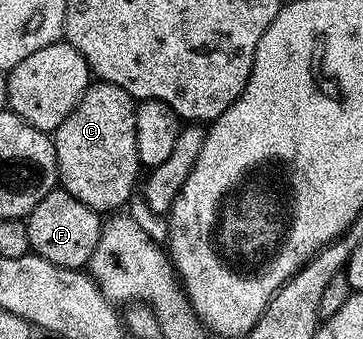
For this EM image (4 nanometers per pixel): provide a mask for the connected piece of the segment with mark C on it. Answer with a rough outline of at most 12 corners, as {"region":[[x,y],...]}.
{"region":[[94,81],[52,131],[60,189],[98,212],[134,197],[137,102]]}

